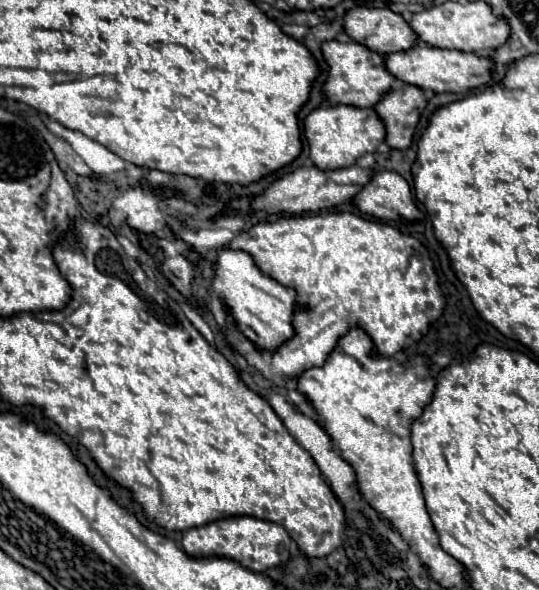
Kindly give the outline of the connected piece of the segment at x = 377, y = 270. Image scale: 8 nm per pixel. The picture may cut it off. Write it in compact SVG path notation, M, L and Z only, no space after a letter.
M345 211L325 215L295 215L283 217L275 223L259 223L249 231L239 233L229 243L229 247L247 251L265 275L297 291L297 303L301 305L301 311L297 311L293 319L297 335L285 341L275 353L259 353L251 341L235 331L233 319L225 317L227 341L249 361L249 365L261 371L277 387L283 387L287 381L297 379L309 367L323 365L327 355L333 351L335 341L353 325L363 327L381 355L393 357L407 345L411 337L425 335L429 331L429 325L435 323L445 311L445 295L441 291L433 259L429 257L425 247L391 225L369 221L355 213Z

